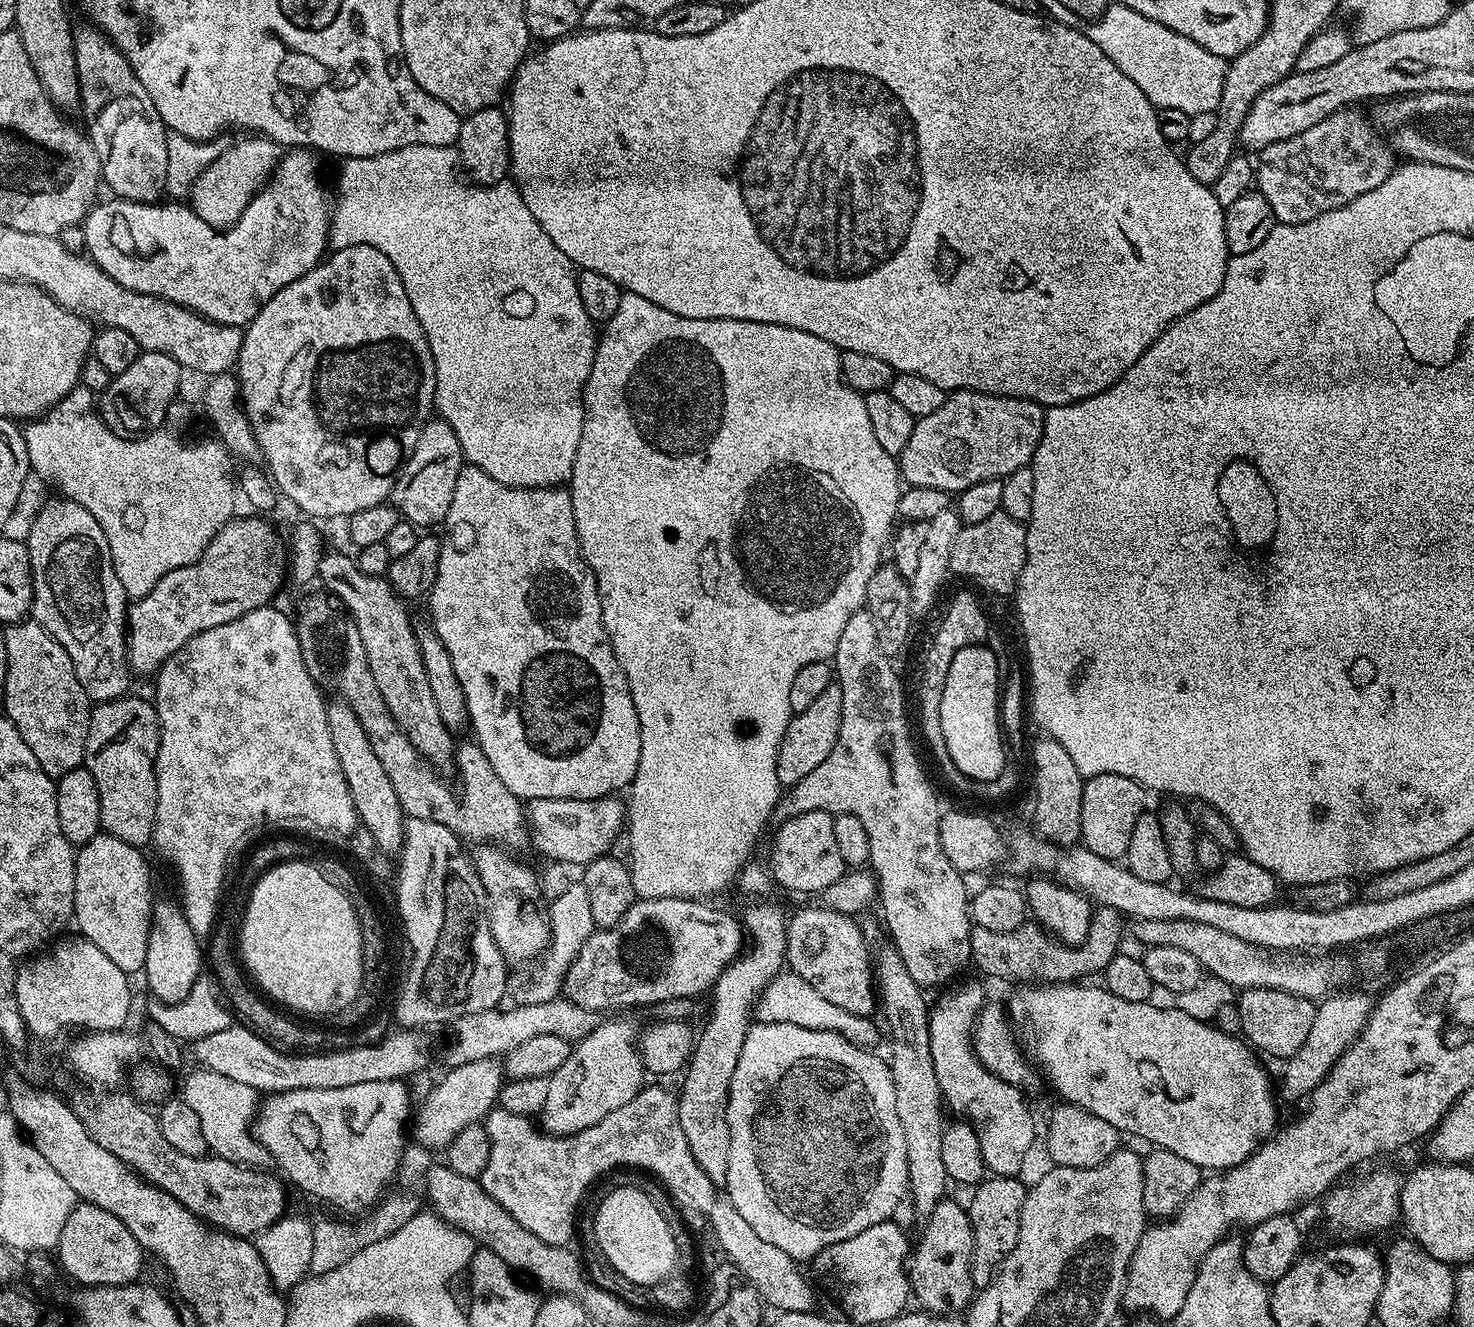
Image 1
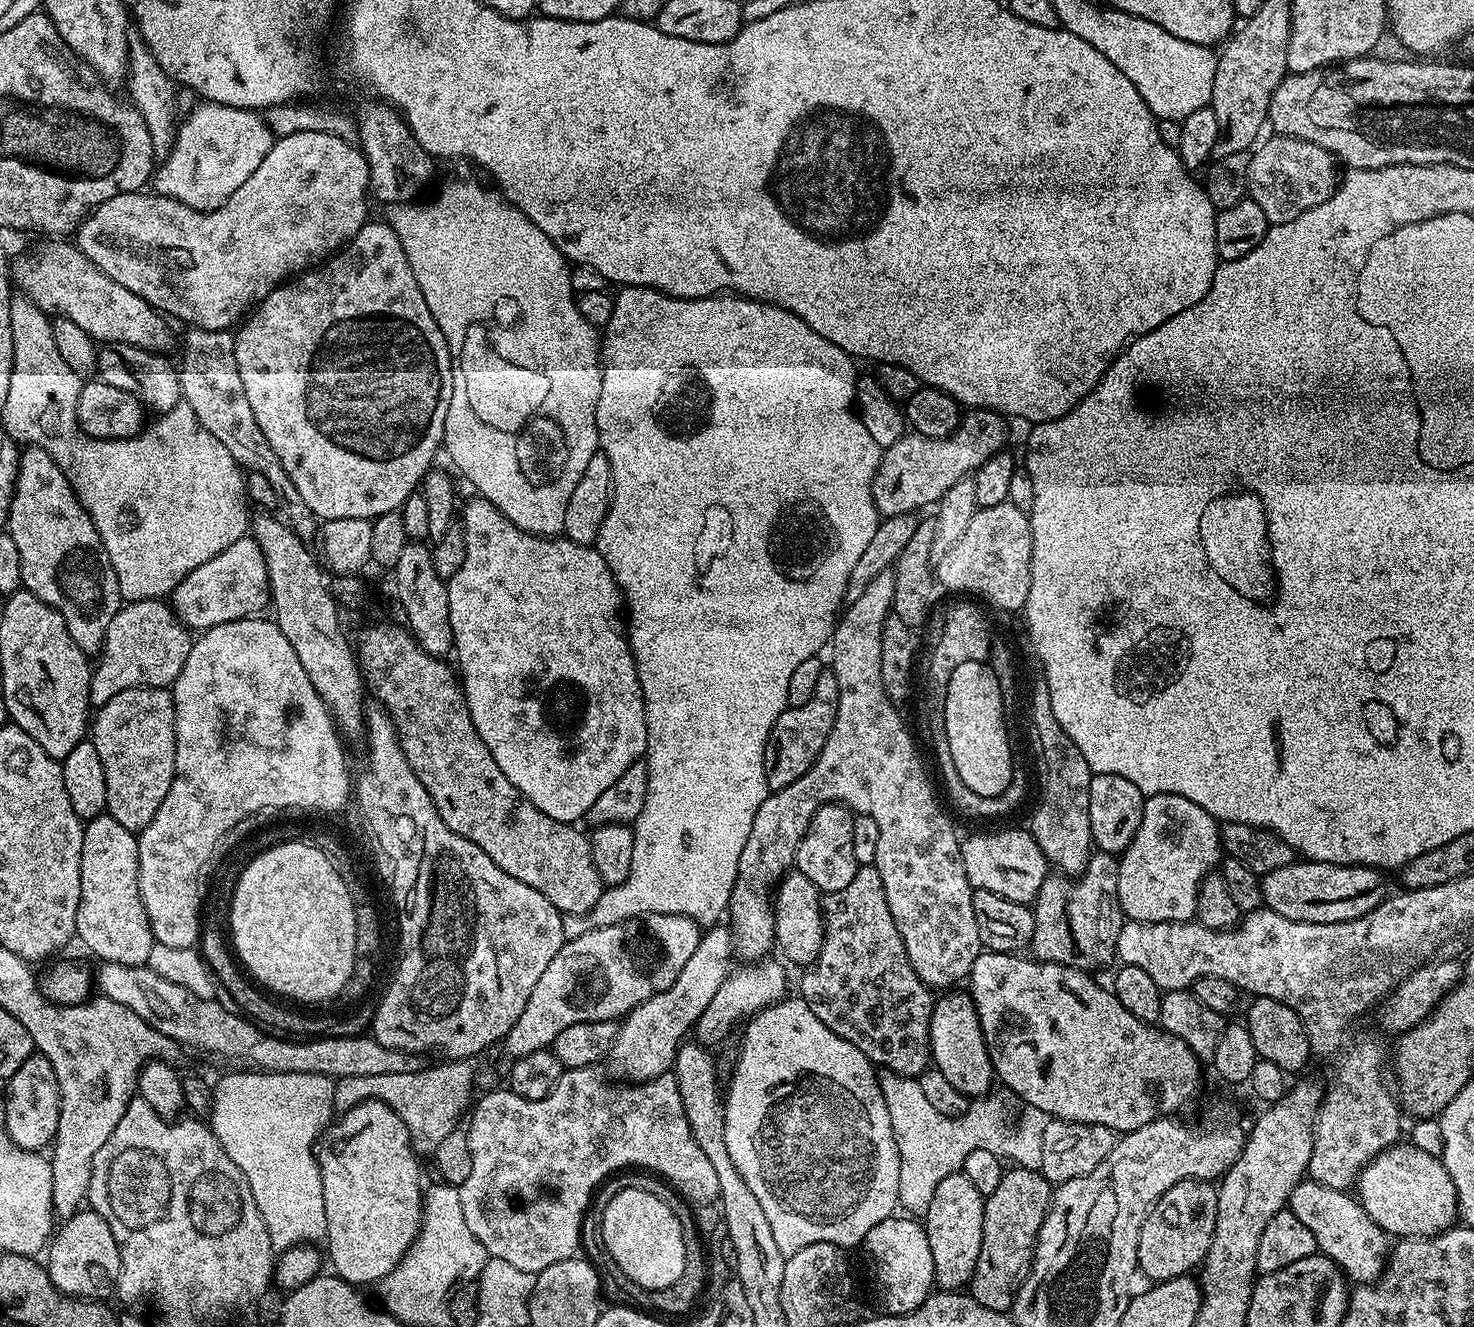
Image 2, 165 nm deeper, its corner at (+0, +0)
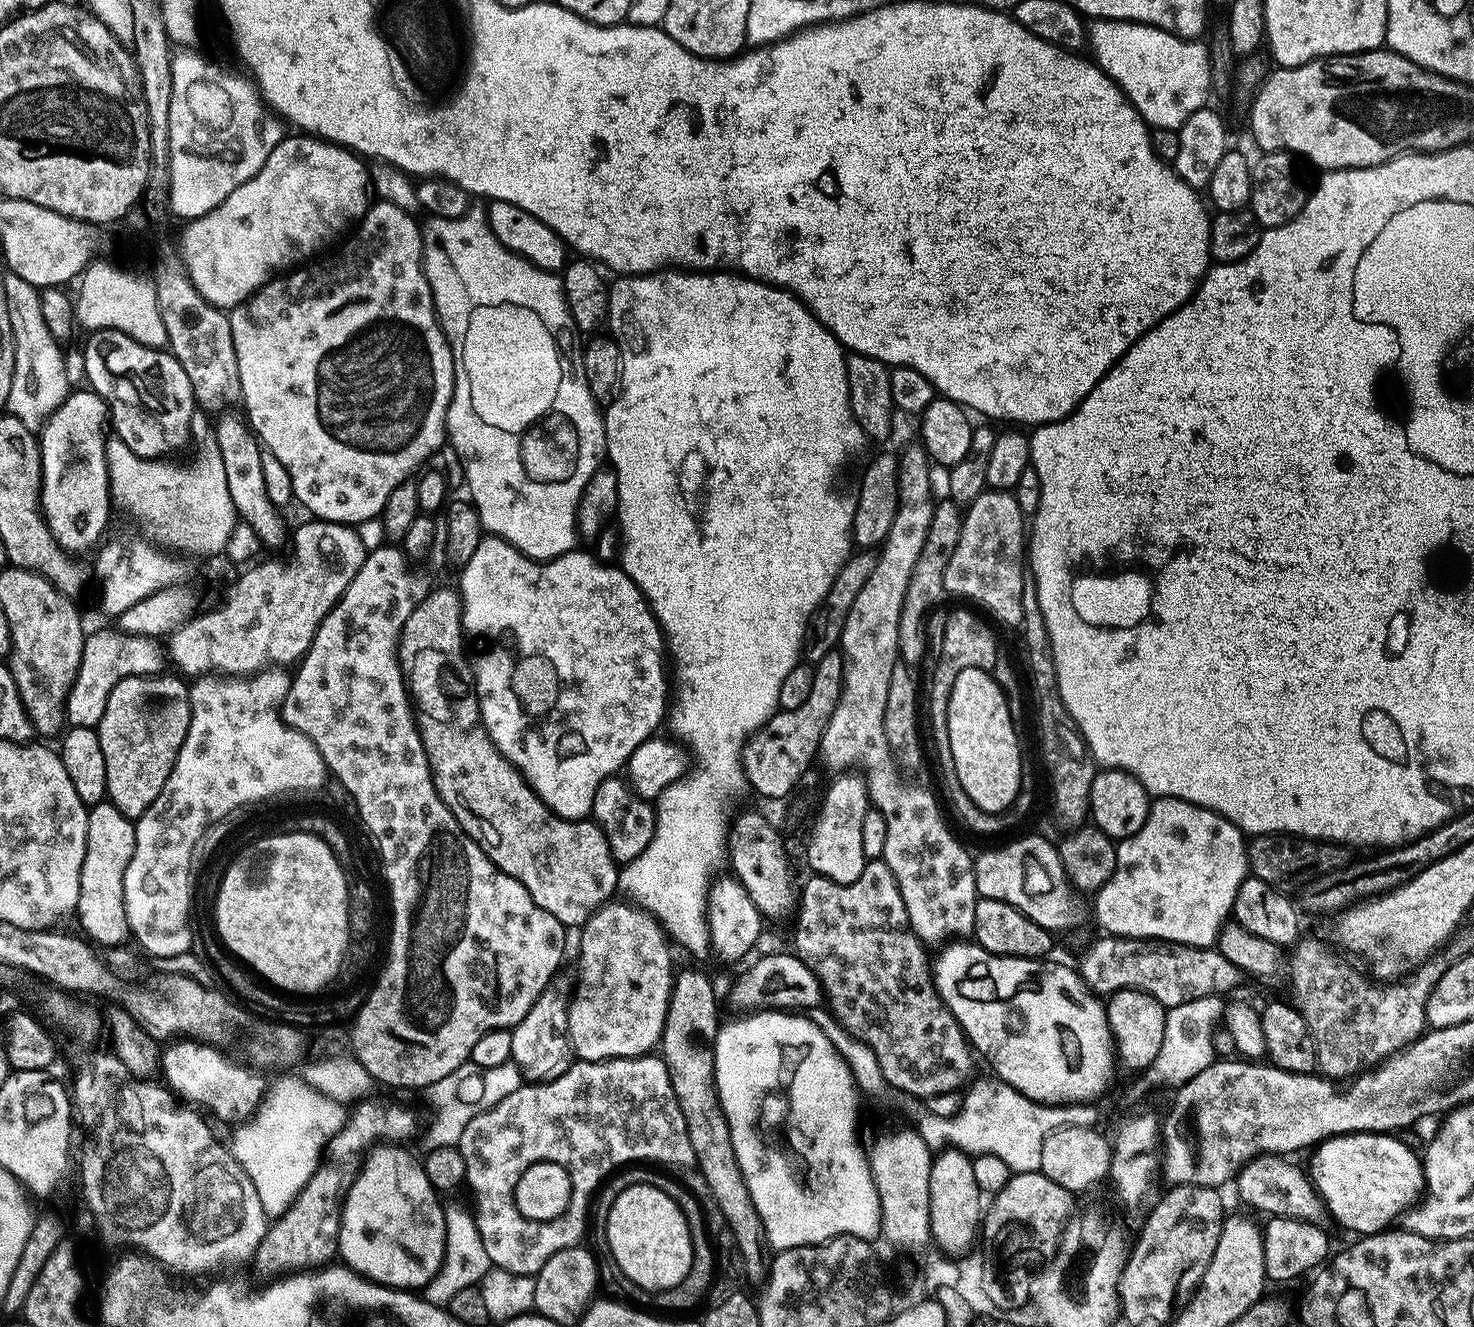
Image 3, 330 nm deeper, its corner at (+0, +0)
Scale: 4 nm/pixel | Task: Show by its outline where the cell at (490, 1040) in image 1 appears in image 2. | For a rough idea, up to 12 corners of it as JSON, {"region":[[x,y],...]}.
{"region":[[101,963],[99,995],[236,1070],[406,1074],[368,1034],[265,1034],[219,999]]}

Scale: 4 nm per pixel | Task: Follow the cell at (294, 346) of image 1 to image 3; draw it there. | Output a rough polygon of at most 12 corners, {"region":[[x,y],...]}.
{"region":[[413,213],[228,317],[295,503],[358,526],[446,444]]}

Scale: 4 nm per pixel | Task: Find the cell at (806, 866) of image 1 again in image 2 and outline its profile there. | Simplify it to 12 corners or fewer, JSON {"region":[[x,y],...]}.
{"region":[[819,808],[795,871],[827,894],[854,879],[854,813]]}

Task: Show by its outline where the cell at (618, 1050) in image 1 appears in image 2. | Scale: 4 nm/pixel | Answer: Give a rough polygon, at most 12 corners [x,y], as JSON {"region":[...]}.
{"region":[[712,926],[666,990],[619,1021],[610,1061],[628,1082],[665,1075],[733,971]]}

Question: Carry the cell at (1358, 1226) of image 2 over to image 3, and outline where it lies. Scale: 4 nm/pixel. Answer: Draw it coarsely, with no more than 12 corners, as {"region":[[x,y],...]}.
{"region":[[1280,1154],[1255,1156],[1234,1187],[1244,1204],[1323,1225],[1309,1175]]}

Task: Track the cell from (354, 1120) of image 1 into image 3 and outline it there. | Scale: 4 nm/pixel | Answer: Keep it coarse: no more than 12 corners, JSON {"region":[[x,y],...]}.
{"region":[[404,1148],[365,1156],[338,1256],[423,1290],[444,1264],[446,1209]]}

